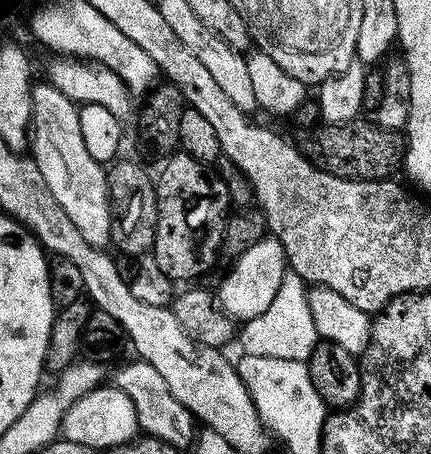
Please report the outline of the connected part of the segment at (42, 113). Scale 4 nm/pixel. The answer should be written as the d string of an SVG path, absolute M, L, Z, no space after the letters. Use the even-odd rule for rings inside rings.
M49 82L34 83L31 89L32 127L29 152L53 198L60 203L85 242L104 249L111 238L113 205L110 179L102 161L89 153L81 131L78 105Z

